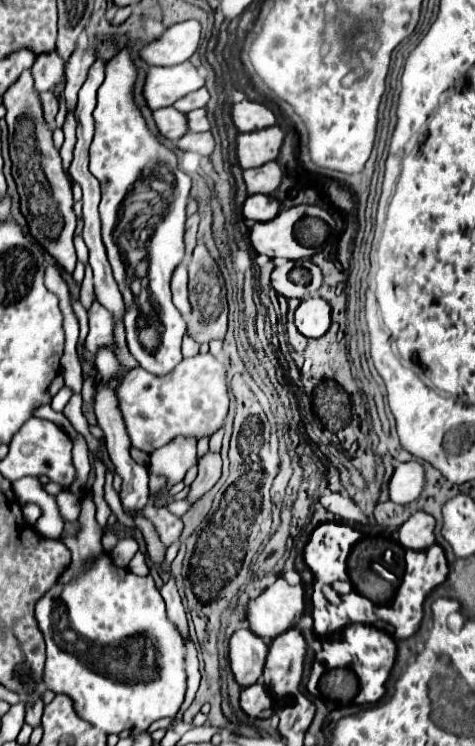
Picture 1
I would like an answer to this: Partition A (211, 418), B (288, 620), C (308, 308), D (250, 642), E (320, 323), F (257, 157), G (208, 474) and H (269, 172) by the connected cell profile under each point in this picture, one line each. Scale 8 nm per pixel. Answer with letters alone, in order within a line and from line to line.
A
B
C E
D
F
G
H

